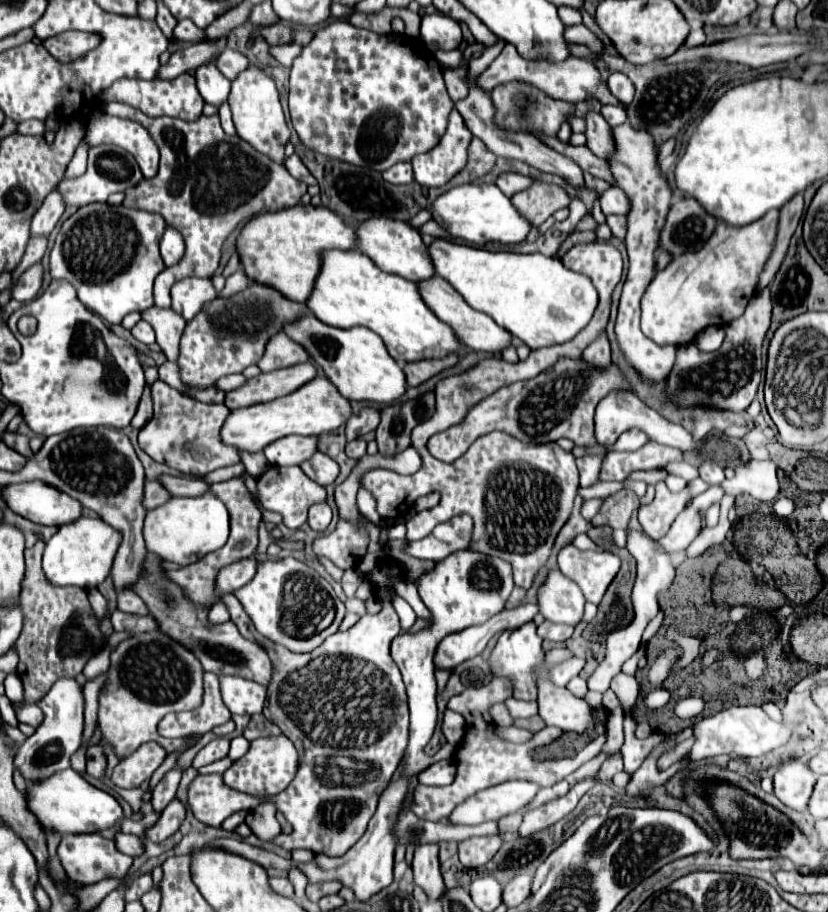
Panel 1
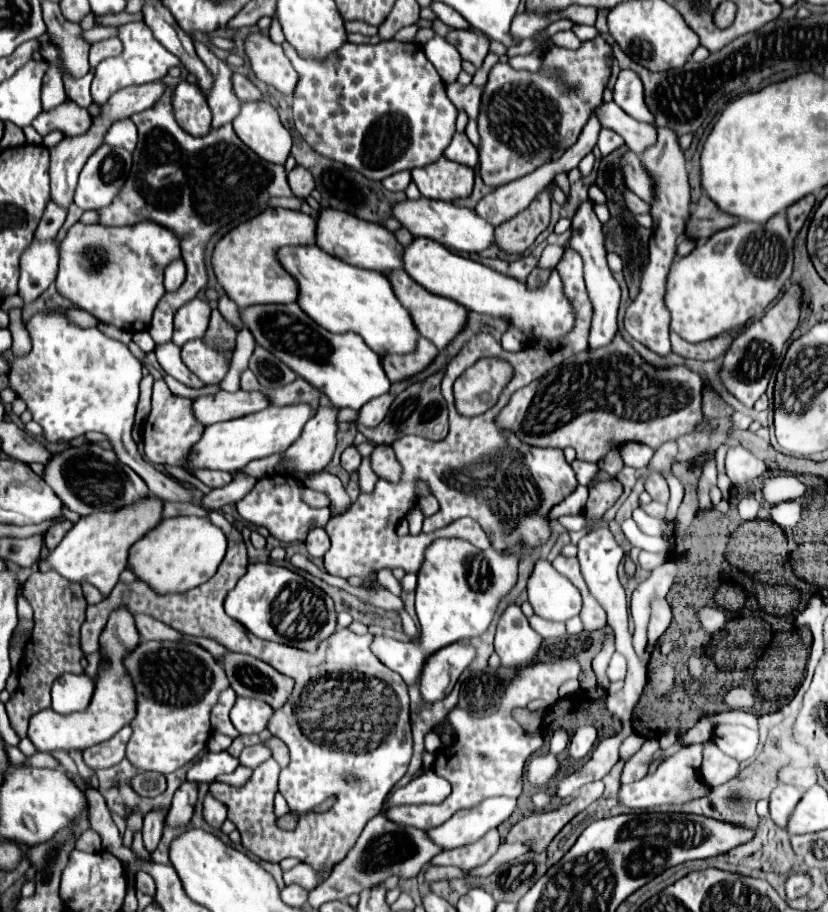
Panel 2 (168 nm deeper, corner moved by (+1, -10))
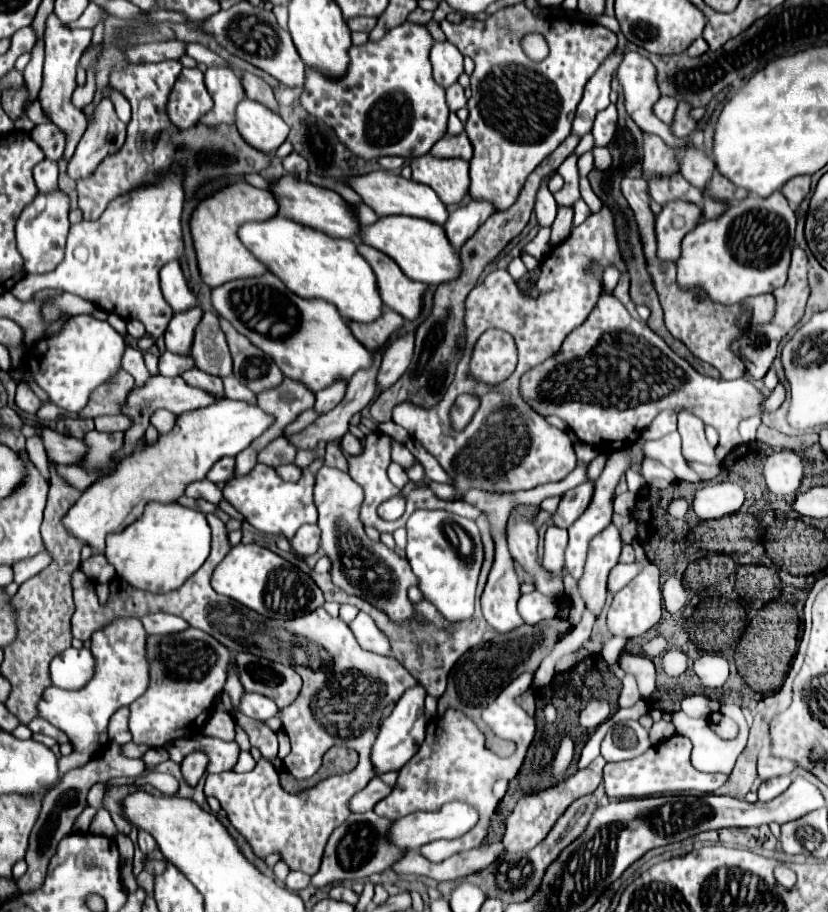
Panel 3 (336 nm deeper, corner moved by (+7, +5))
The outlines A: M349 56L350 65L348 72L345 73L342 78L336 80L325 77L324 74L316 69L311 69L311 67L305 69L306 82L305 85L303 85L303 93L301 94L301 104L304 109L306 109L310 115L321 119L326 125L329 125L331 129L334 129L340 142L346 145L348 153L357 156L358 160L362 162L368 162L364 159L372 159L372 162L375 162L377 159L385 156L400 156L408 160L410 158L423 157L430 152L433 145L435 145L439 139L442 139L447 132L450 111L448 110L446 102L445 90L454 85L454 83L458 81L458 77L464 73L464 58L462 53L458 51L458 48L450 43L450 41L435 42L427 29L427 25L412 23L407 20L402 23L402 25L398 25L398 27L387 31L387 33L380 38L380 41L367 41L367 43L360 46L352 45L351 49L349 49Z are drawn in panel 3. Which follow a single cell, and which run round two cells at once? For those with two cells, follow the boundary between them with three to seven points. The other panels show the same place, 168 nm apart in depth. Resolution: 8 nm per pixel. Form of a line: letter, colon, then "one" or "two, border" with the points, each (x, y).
A: two, border (435, 42), (431, 46), (428, 57), (432, 77), (444, 90)

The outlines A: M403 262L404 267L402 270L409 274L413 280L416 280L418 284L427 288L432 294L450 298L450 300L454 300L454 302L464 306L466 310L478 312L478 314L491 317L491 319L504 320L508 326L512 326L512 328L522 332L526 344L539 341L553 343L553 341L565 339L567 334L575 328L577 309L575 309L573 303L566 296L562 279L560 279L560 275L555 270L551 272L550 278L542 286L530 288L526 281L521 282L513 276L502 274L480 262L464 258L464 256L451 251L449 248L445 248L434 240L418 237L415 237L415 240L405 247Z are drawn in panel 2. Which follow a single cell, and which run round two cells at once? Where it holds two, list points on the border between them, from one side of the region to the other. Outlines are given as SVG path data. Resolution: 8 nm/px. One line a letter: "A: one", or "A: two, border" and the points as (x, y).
A: one

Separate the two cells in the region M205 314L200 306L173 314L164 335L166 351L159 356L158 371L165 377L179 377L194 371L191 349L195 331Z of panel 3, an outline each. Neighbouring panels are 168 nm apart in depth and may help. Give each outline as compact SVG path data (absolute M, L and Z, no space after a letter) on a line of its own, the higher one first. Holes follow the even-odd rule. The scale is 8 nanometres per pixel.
M200 306L173 314L164 335L166 350L178 356L191 356L195 331L203 319L205 314Z
M166 350L159 356L157 368L160 375L179 377L194 371L194 360L192 356L178 356Z

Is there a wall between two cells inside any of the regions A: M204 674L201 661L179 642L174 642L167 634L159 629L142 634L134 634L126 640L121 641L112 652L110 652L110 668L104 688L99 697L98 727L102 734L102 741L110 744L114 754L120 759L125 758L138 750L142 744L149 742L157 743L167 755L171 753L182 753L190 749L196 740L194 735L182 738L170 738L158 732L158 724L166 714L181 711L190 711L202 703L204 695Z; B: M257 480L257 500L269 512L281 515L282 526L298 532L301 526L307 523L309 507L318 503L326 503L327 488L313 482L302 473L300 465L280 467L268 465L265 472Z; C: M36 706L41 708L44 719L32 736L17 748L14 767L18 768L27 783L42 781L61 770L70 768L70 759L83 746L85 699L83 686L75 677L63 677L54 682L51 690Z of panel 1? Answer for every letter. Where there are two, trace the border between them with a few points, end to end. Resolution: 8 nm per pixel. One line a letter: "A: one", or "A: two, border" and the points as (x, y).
A: one
B: one
C: one

